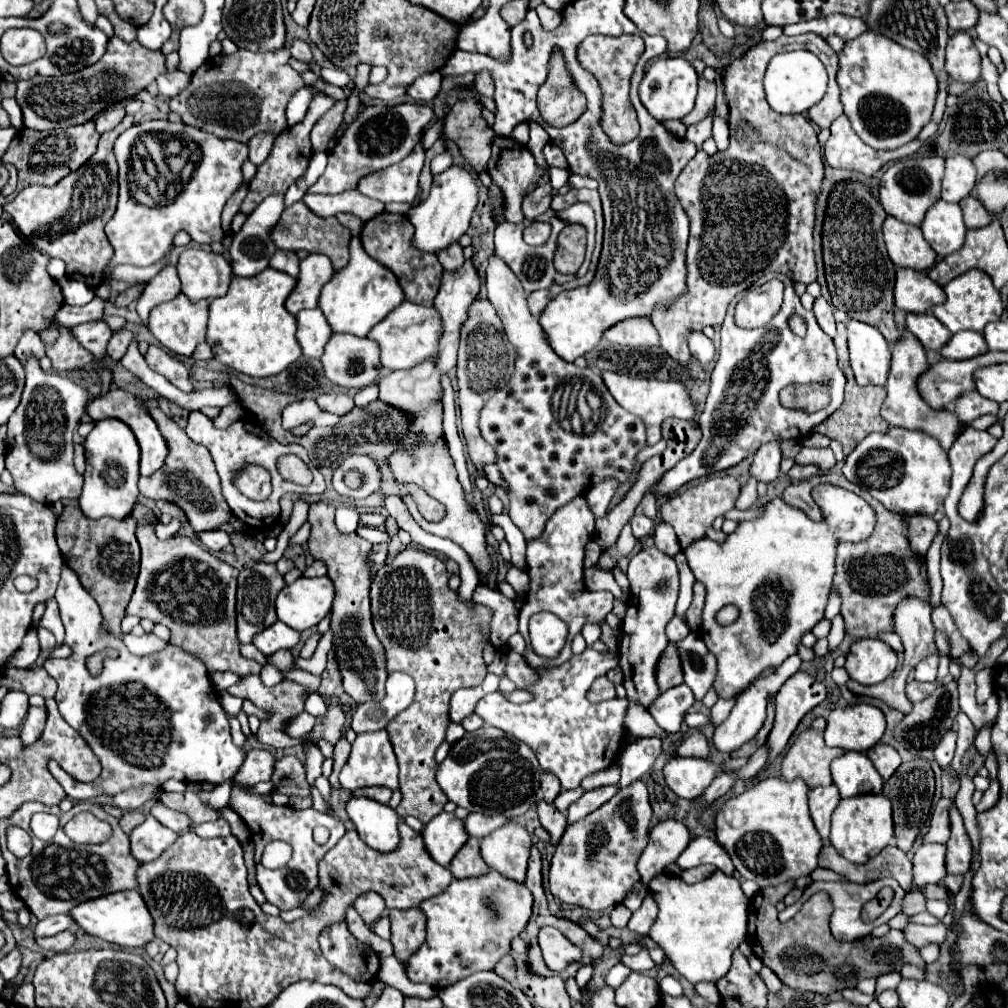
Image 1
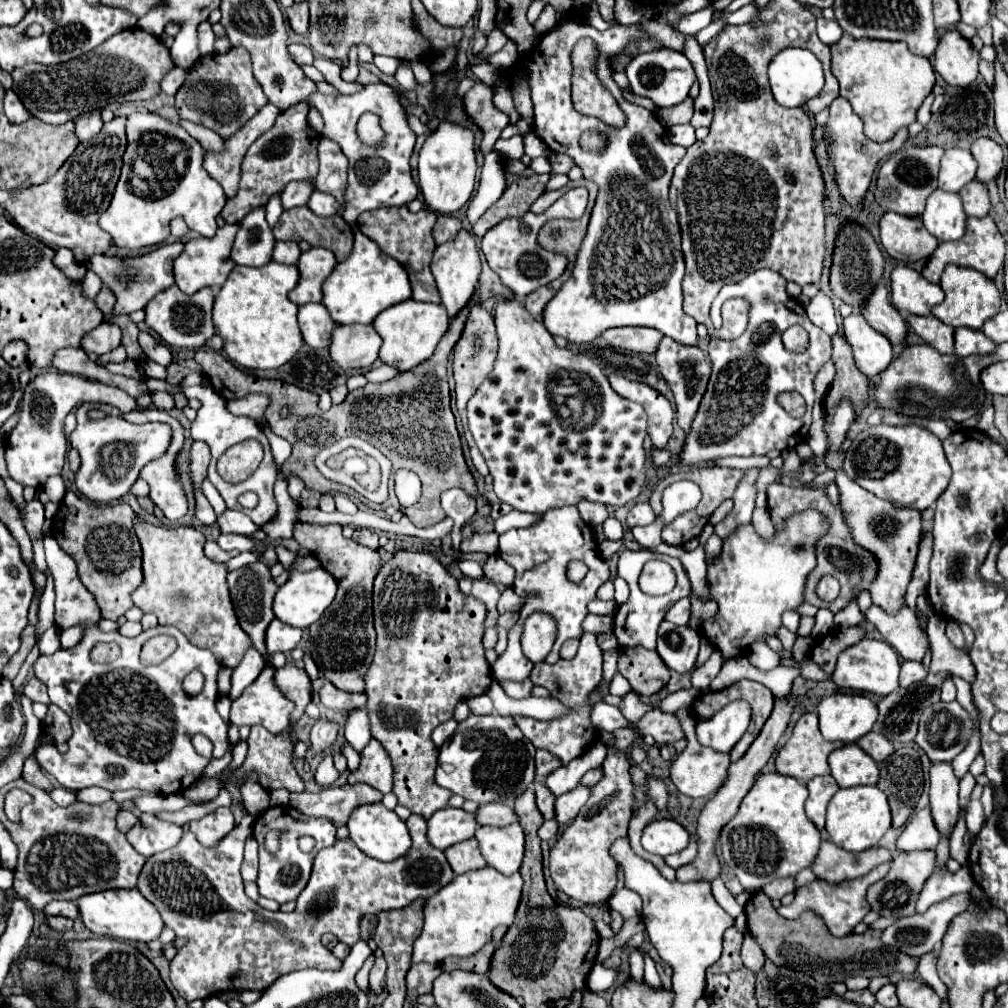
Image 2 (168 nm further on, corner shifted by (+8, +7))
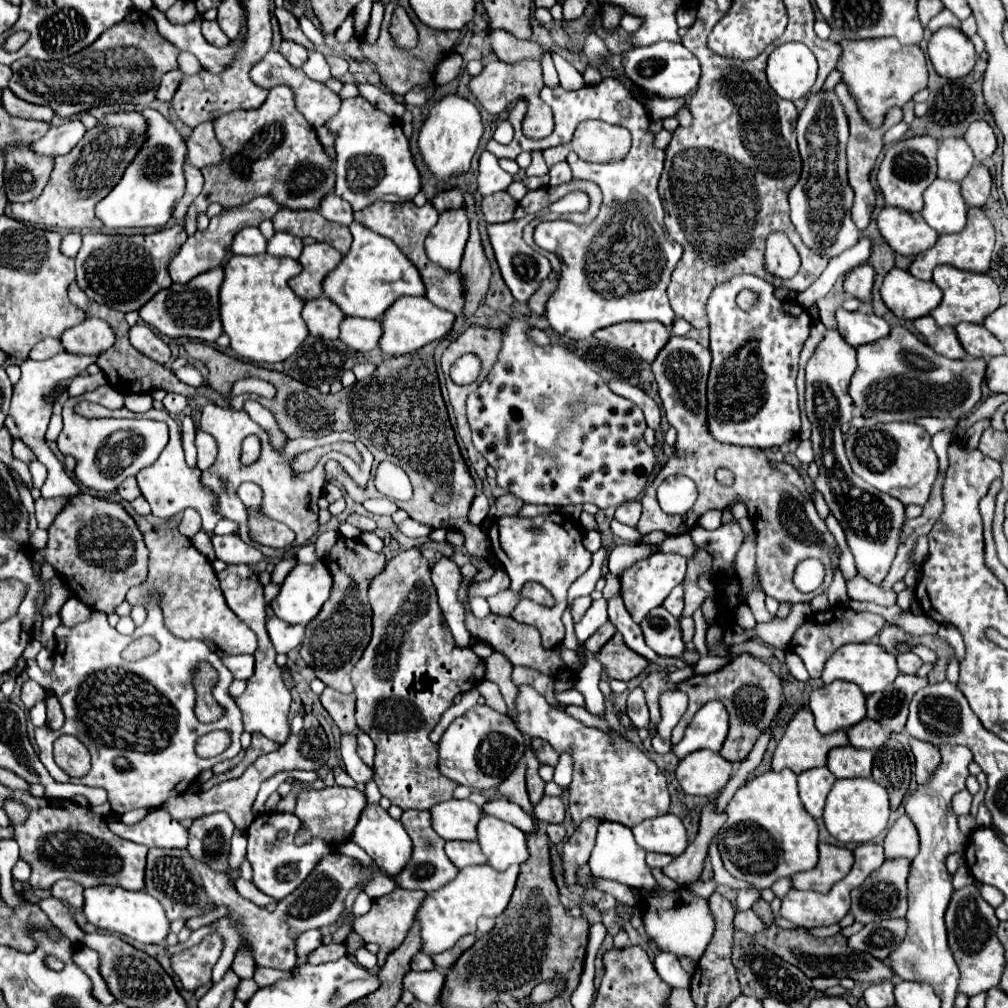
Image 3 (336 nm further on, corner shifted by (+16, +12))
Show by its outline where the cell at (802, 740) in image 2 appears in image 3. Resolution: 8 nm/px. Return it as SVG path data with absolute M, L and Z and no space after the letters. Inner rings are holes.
M800 709L800 711L792 717L792 721L788 723L784 737L778 741L778 747L776 747L774 757L772 757L772 769L774 769L774 771L790 769L790 771L794 771L796 775L800 775L802 771L808 771L808 769L814 769L814 767L824 767L824 765L826 765L826 753L828 753L832 747L842 747L842 745L848 745L846 731L836 731L836 733L830 733L830 735L822 735L822 733L818 733L818 729L814 727L812 711L810 711L810 709Z

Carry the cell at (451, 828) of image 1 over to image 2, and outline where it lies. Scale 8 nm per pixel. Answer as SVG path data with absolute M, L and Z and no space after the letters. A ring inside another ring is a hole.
M442 808L428 820L428 840L438 850L446 850L458 842L474 838L478 828L476 814L462 808Z

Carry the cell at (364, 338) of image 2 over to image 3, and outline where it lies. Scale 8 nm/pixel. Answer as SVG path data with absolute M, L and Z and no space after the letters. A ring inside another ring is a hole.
M346 317L340 325L340 341L344 341L344 345L352 347L354 351L362 353L372 351L378 345L380 335L382 335L380 321Z

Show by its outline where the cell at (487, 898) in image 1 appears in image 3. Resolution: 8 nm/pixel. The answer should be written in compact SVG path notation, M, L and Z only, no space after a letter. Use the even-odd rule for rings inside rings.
M474 865L458 871L458 877L444 885L438 891L426 895L418 909L420 921L420 937L422 937L422 953L436 955L452 945L468 933L476 933L476 921L480 917L498 917L506 909L510 895L514 891L518 877L518 865L508 867L506 871L496 871L490 865Z

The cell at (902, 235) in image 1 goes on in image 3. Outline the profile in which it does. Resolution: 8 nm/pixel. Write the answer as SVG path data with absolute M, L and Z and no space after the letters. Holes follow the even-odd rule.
M884 207L880 211L880 215L876 217L876 225L878 225L878 231L882 233L882 237L886 239L886 243L900 255L924 253L938 239L938 233L926 225L926 221L922 219L920 213L908 213L908 211L898 209L898 207Z

